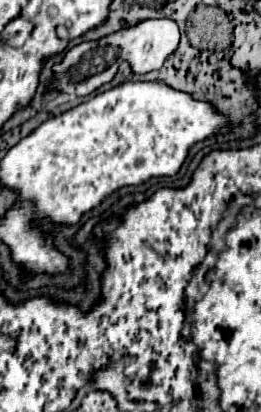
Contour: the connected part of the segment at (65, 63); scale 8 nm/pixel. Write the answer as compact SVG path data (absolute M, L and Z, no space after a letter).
M144 20L138 28L126 28L126 32L114 32L114 36L106 36L98 42L82 42L64 54L64 60L54 66L56 72L56 88L66 94L88 96L102 84L108 84L116 72L120 62L128 62L134 74L146 74L150 70L162 68L168 56L176 52L180 44L180 28L174 20Z

